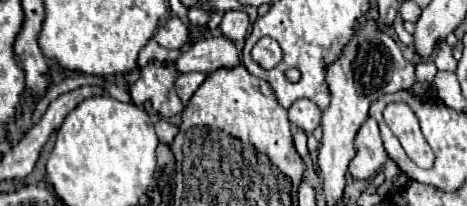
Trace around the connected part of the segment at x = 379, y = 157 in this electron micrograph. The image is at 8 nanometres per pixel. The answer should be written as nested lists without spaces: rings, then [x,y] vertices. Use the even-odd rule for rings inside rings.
[[[367,119],[355,137],[355,159],[349,165],[349,173],[353,179],[369,179],[373,177],[381,165],[387,161],[387,153],[383,149],[379,127],[375,119]]]

